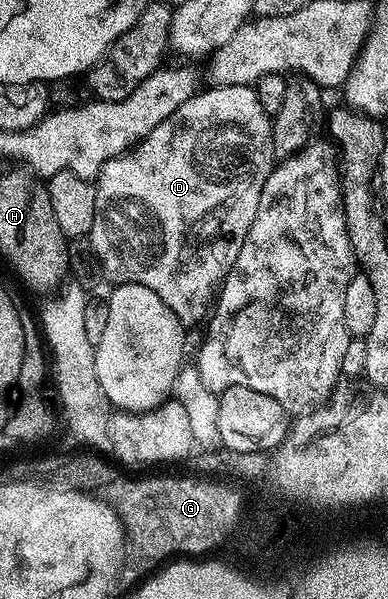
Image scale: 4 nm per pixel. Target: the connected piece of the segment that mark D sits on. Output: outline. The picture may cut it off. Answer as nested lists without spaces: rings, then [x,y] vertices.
[[[227,85],[226,87],[210,87],[198,90],[167,121],[155,125],[151,133],[141,140],[136,147],[132,148],[124,155],[107,161],[101,167],[95,180],[97,184],[97,196],[95,197],[95,225],[88,235],[88,239],[93,242],[95,253],[101,262],[101,269],[106,280],[110,279],[110,284],[138,283],[147,285],[151,293],[159,293],[163,305],[179,317],[182,327],[192,329],[205,314],[210,314],[211,304],[218,294],[219,288],[225,281],[225,275],[233,268],[235,257],[239,257],[239,249],[243,249],[243,241],[247,241],[247,233],[255,221],[255,213],[259,209],[259,197],[263,193],[263,185],[267,177],[272,173],[275,166],[275,156],[273,153],[273,120],[259,105],[259,97],[252,86]]]

